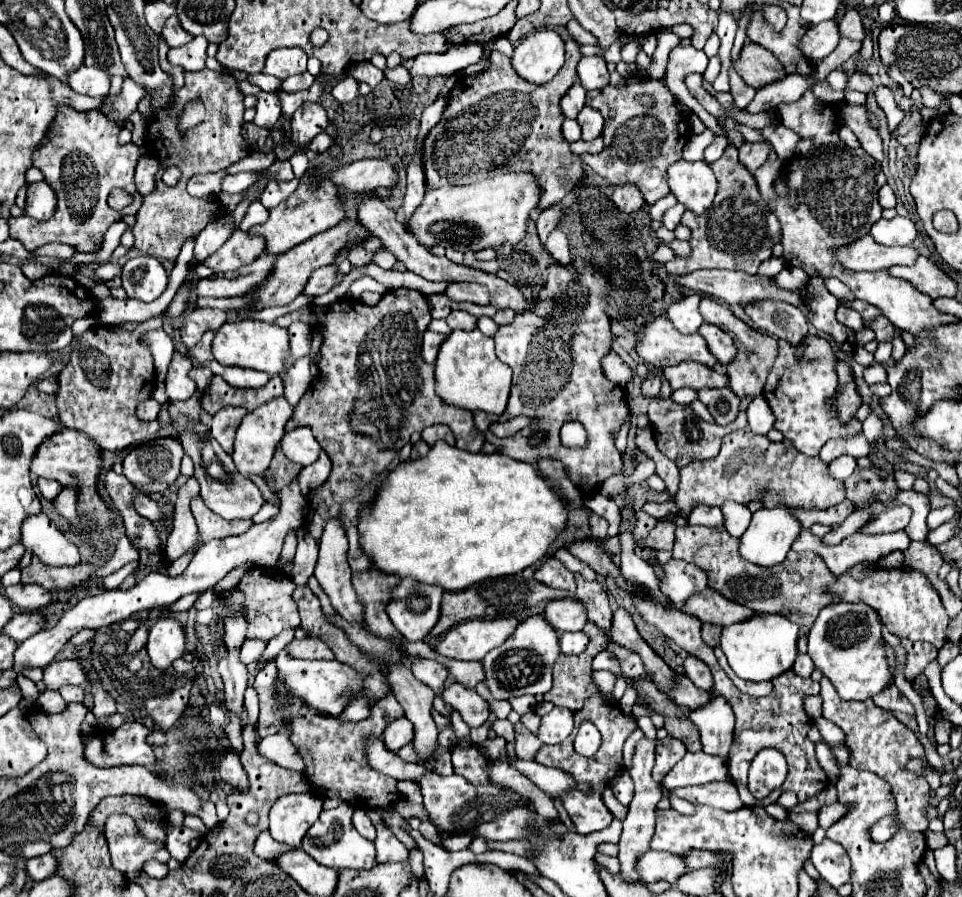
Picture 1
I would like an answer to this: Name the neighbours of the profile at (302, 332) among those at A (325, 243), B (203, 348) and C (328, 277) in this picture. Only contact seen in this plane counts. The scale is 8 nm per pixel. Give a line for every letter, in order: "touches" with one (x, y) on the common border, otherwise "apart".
A: apart
B: apart
C: apart

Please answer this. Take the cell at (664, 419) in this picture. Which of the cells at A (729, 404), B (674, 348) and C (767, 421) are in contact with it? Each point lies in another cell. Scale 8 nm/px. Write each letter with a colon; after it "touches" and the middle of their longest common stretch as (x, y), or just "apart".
A: touches (730, 422)
B: apart
C: touches (747, 421)

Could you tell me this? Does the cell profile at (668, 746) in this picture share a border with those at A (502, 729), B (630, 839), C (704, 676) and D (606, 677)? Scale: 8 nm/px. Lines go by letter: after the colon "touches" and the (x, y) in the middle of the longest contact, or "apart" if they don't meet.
A: apart
B: touches (653, 765)
C: apart
D: apart

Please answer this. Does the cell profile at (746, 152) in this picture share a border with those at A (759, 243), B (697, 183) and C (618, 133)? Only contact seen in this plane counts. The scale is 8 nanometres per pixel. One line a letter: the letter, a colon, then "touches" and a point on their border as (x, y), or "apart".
A: touches (742, 164)
B: apart
C: apart

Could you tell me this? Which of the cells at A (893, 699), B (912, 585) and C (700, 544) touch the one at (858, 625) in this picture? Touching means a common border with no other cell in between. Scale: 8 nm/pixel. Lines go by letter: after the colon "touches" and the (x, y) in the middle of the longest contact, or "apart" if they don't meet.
A: touches (882, 690)
B: touches (868, 605)
C: touches (824, 607)

